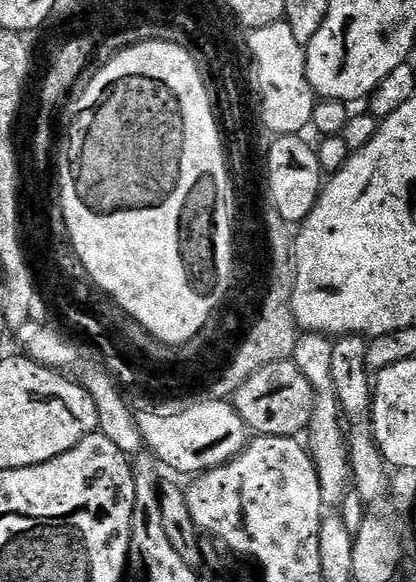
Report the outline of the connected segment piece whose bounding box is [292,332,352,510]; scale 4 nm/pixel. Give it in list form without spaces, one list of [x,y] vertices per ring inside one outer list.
[[[307,332],[301,333],[296,340],[295,350],[292,355],[292,361],[297,366],[298,370],[306,376],[310,386],[315,392],[315,404],[312,410],[312,418],[306,431],[306,447],[312,456],[315,463],[316,473],[319,478],[319,485],[322,486],[322,500],[326,508],[334,508],[340,505],[346,492],[350,490],[351,483],[351,465],[348,462],[348,447],[346,432],[344,426],[341,426],[342,413],[340,411],[340,404],[337,402],[337,394],[333,389],[333,378],[330,375],[331,355],[333,354],[333,341],[328,339],[323,333]]]

